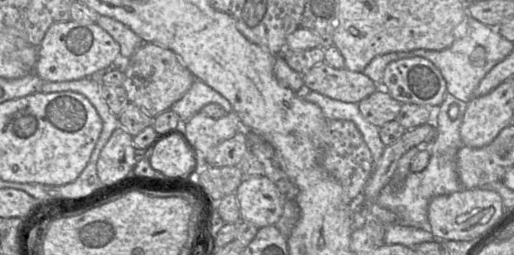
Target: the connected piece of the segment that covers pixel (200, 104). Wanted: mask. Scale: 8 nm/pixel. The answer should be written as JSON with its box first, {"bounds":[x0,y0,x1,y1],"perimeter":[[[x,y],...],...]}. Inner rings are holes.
{"bounds":[170,79,233,125],"perimeter":[[[195,79],[190,89],[171,106],[170,110],[178,114],[182,125],[211,103],[219,104],[226,113],[233,111],[232,105],[226,98],[201,80]]]}

